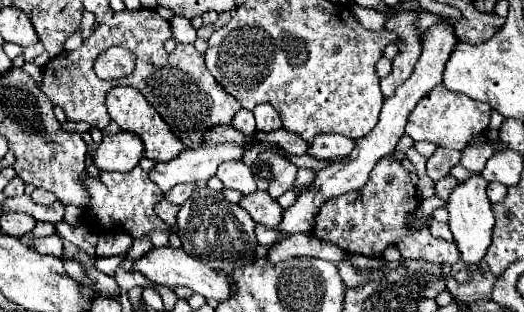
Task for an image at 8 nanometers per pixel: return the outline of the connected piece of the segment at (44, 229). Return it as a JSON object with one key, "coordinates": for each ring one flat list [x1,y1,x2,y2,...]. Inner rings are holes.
{"coordinates":[[38,221,35,228,20,240,26,246,31,246,32,241,50,236,55,233,55,226,49,222]]}

